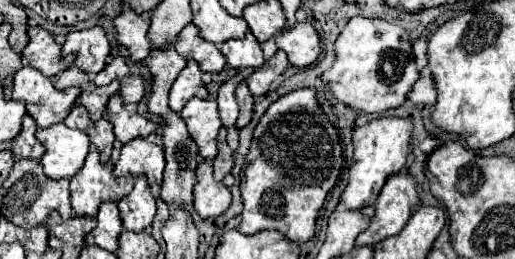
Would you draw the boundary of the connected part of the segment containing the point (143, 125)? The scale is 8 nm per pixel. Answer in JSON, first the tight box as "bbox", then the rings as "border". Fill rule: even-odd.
{"bbox":[106,93,158,143],"border":[[[118,93],[112,95],[106,105],[106,119],[114,125],[114,135],[120,143],[132,141],[136,137],[148,137],[158,129],[158,123],[144,119],[136,113],[136,109],[128,111]]]}

